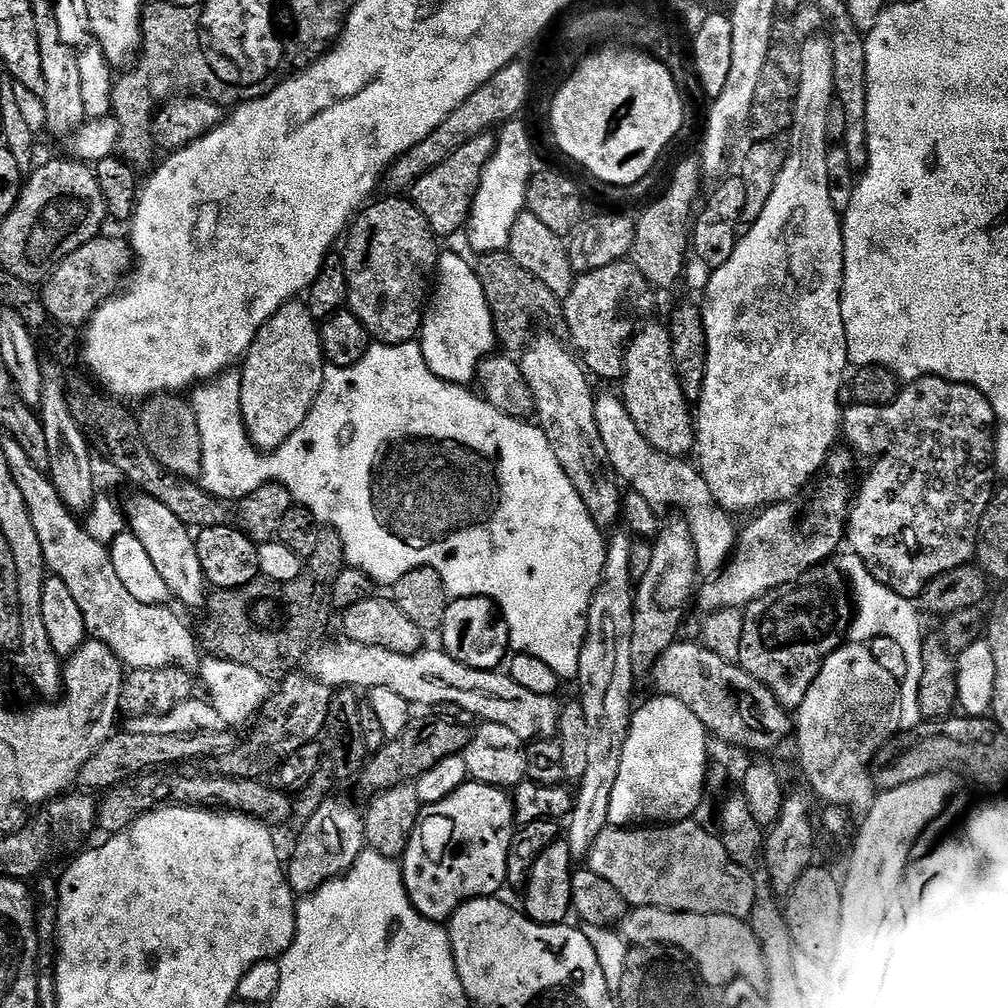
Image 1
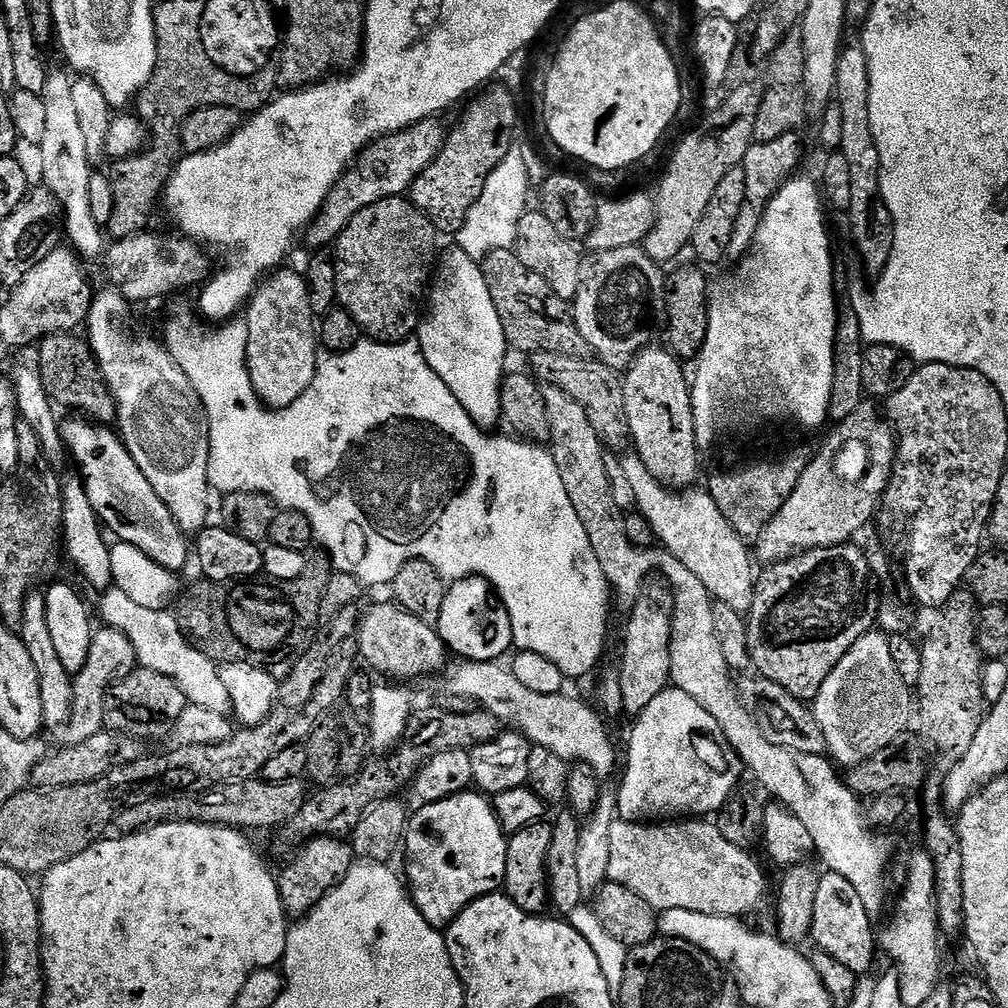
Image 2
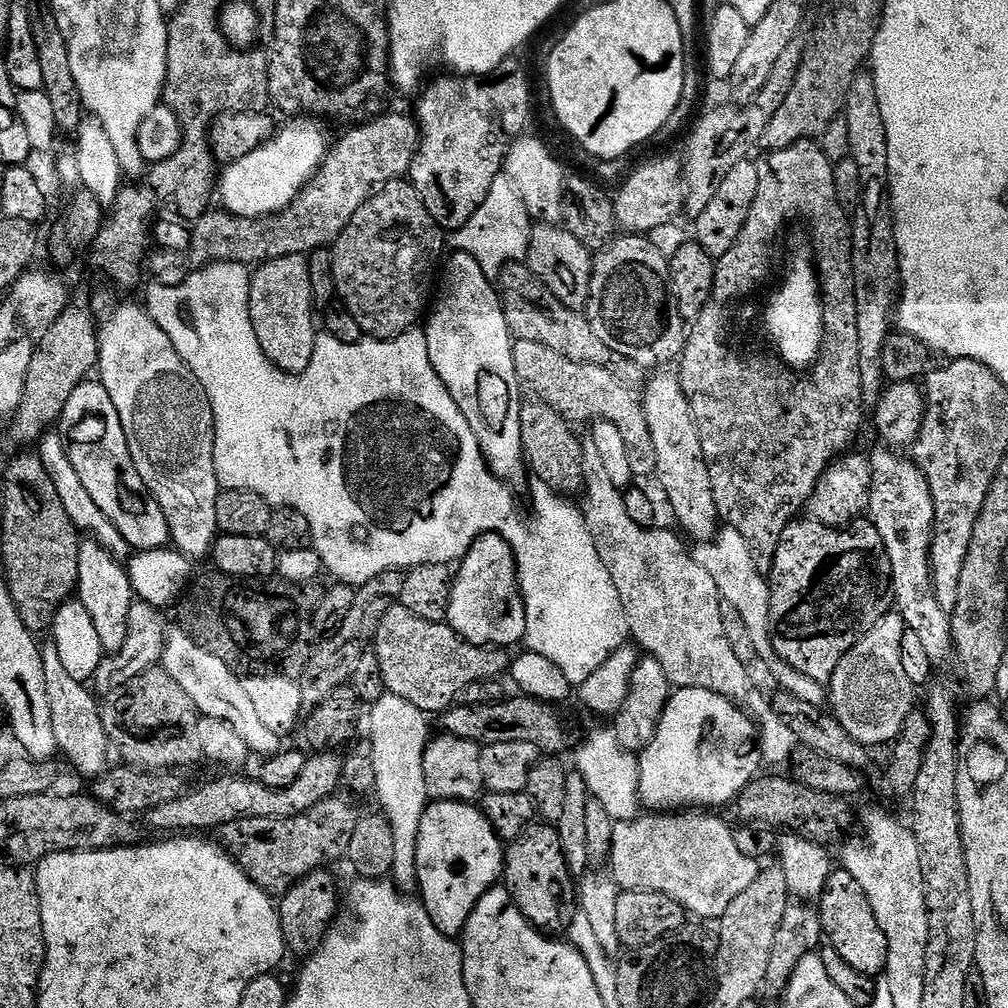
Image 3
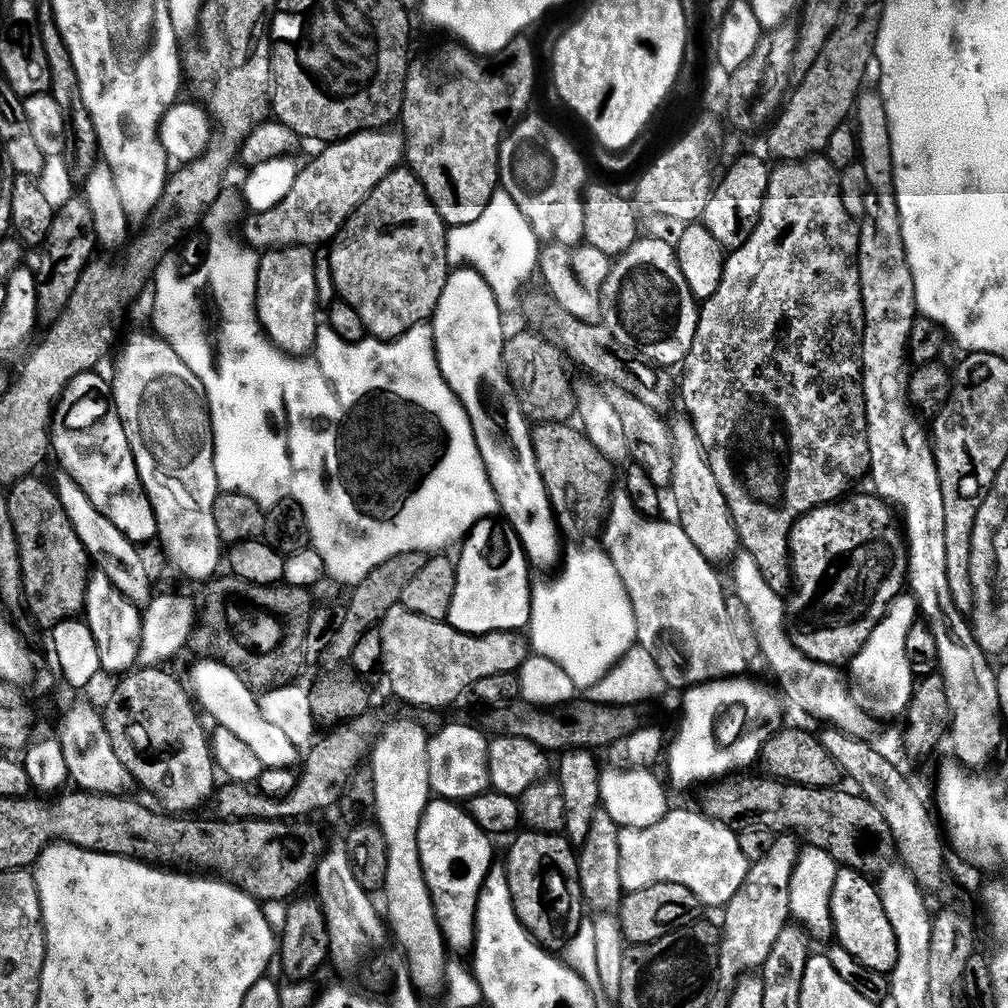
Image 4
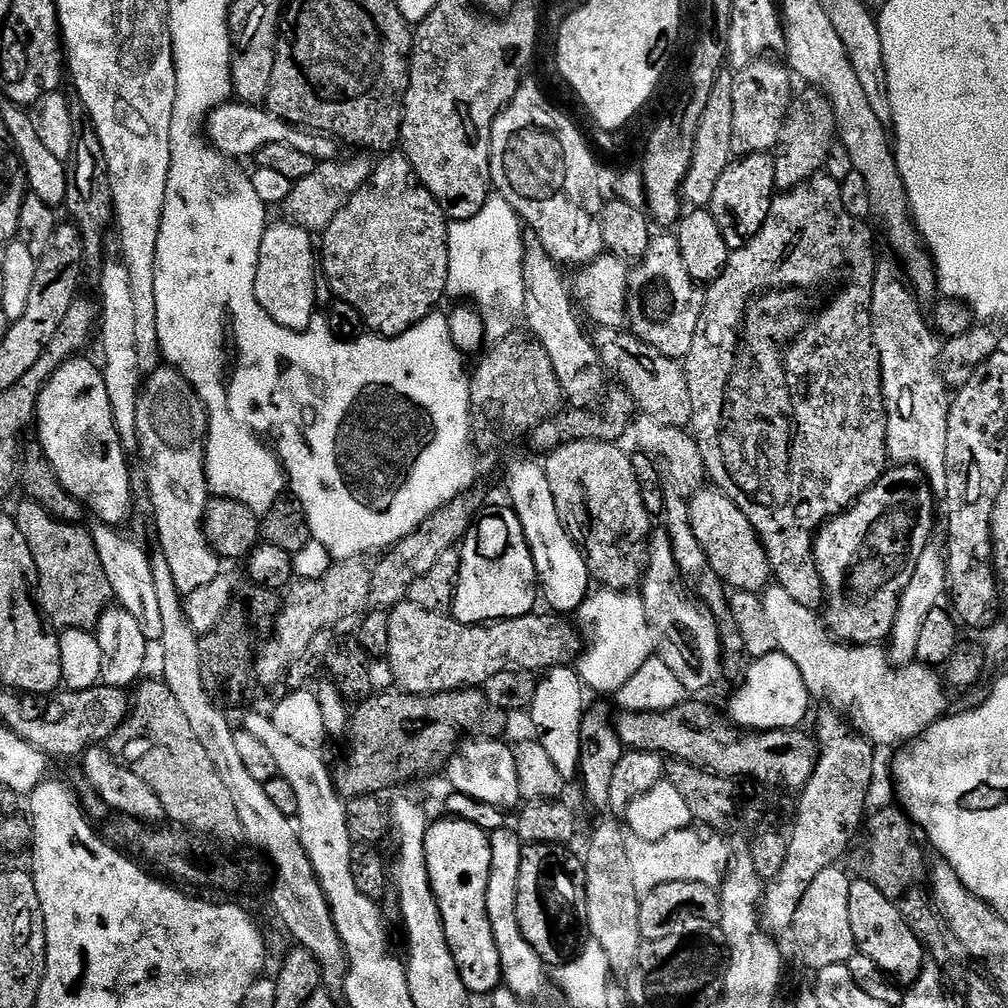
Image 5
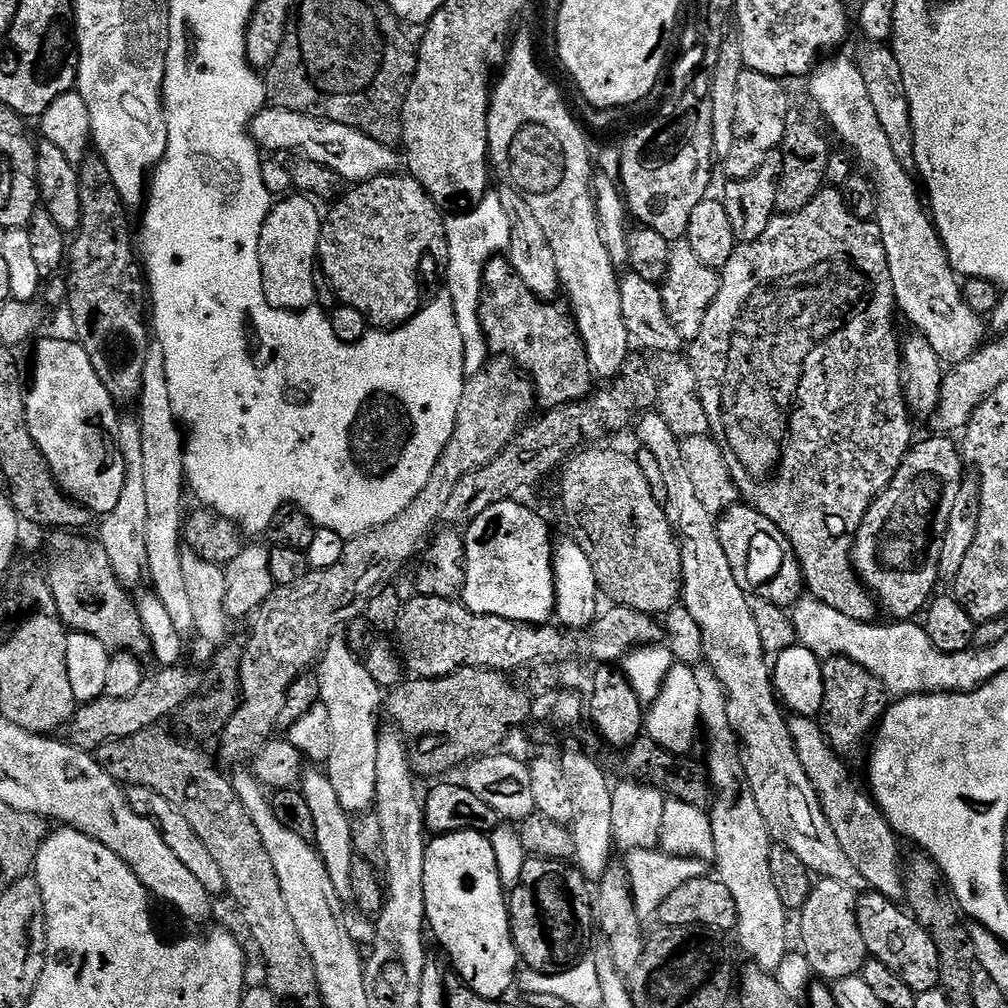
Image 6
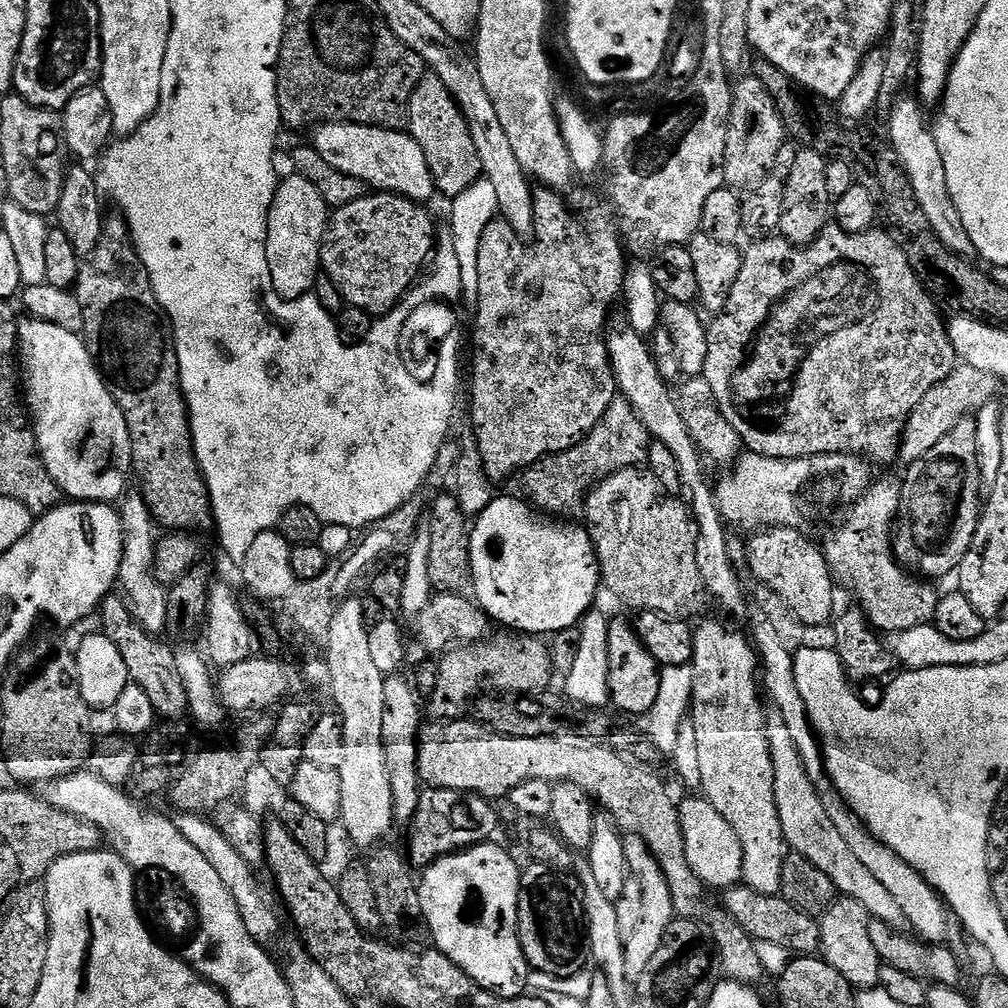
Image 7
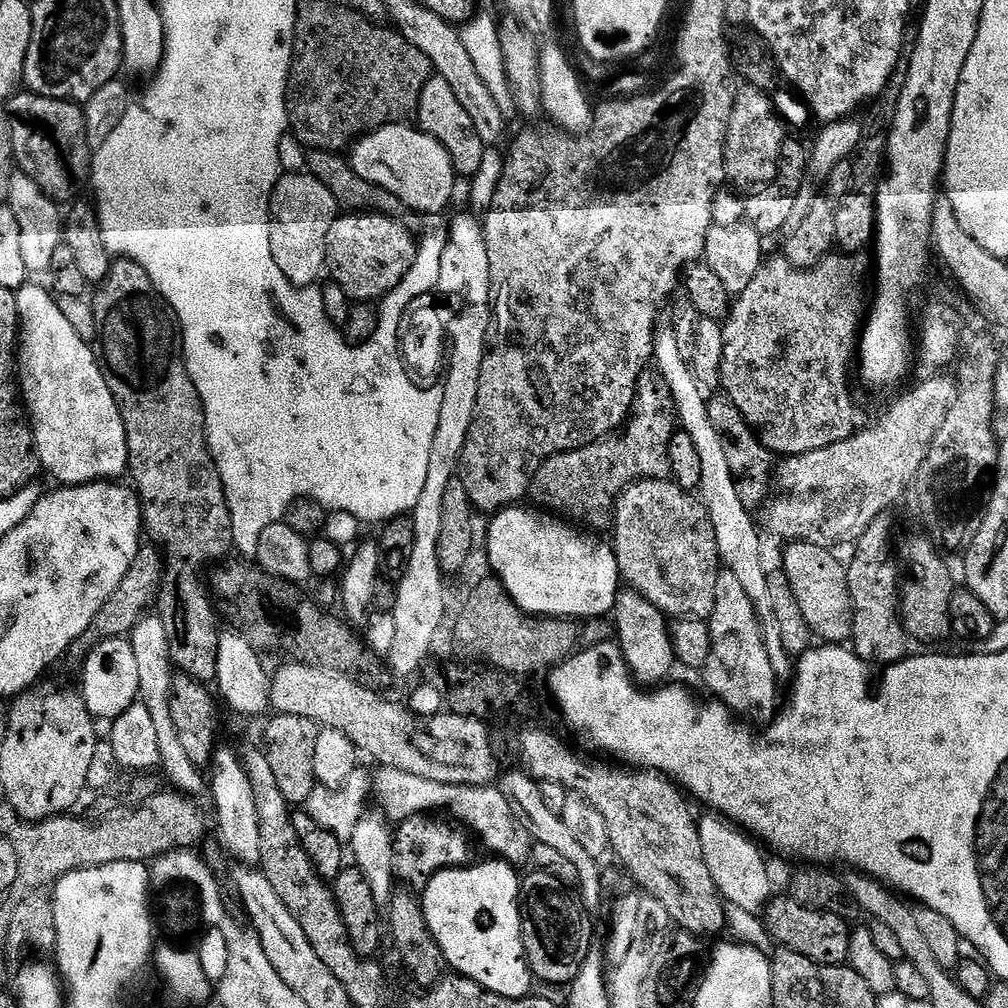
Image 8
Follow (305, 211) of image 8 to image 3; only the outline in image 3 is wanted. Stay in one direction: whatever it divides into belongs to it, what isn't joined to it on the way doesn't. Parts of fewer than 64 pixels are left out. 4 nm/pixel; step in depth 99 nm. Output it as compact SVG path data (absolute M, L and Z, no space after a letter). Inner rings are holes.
M308 256L274 258L252 272L250 322L263 359L289 374L305 372L316 349L318 324L312 321L314 305L310 290Z

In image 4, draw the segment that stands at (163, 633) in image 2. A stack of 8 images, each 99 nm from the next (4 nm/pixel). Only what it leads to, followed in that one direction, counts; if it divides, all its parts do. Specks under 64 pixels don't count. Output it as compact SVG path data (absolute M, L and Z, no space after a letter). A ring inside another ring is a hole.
M201 659L199 661L199 663L197 663L196 665L198 665L197 668L194 669L192 672L192 686L190 684L191 691L194 693L195 699L198 701L198 704L199 704L198 699L200 699L201 706L204 707L205 710L208 711L209 714L212 715L213 718L217 720L215 723L217 725L219 725L219 727L225 728L226 730L228 730L230 732L230 734L234 734L235 737L237 737L238 739L241 739L242 742L247 744L247 746L250 746L251 751L253 751L253 753L255 753L257 758L260 756L264 756L265 758L267 758L267 760L268 760L267 767L288 768L288 769L292 770L297 767L297 766L295 766L296 763L297 763L297 765L299 765L301 763L302 754L295 748L294 743L290 742L290 740L288 738L286 738L285 733L281 730L278 730L277 727L275 727L273 724L271 724L270 721L267 720L266 714L262 714L262 710L260 709L260 701L258 699L257 693L254 694L251 692L250 689L248 689L247 682L244 681L243 678L240 677L239 674L235 672L235 671L237 671L237 669L235 667L232 667L232 666L228 667L224 664L219 664L214 660L203 660L203 659Z

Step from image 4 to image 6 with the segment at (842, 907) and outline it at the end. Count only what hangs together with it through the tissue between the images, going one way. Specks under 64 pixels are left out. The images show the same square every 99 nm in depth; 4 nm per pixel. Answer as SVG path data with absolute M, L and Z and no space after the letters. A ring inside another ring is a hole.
M861 899L856 906L862 942L866 942L869 957L882 962L894 974L901 976L915 993L933 991L938 984L938 967L935 943L930 934L920 925L912 912L905 910L897 901L873 899Z

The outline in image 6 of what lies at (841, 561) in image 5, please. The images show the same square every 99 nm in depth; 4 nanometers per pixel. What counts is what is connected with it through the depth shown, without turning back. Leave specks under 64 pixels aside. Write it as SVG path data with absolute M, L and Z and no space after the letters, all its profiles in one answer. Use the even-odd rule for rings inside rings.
M935 434L929 440L913 443L904 456L902 466L894 474L890 486L866 510L862 526L855 534L852 545L852 563L856 575L878 597L879 605L889 612L896 622L908 622L925 611L926 605L937 591L936 583L942 580L940 553L944 546L944 535L948 530L950 514L954 514L954 504L958 502L960 489L966 483L965 461L955 439L944 434Z

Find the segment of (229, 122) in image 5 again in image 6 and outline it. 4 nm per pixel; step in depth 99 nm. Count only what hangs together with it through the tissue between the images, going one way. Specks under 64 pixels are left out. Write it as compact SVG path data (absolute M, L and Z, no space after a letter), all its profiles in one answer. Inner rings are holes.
M265 106L257 116L252 118L250 125L252 139L256 141L257 145L265 153L280 154L276 152L292 152L297 150L299 155L310 158L314 162L318 162L322 166L326 166L330 170L334 170L345 182L359 182L362 180L369 180L375 176L386 176L397 171L396 168L401 167L402 160L396 157L397 149L395 147L378 142L374 138L370 138L365 132L360 132L357 128L350 126L342 126L338 122L330 122L323 120L317 116L303 116L294 110L286 110L285 108L278 108L275 106Z

